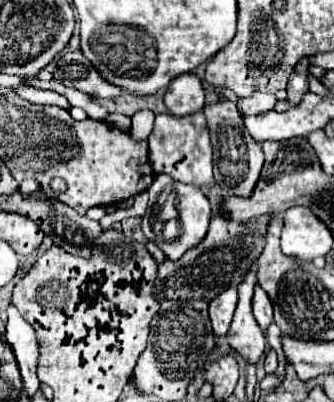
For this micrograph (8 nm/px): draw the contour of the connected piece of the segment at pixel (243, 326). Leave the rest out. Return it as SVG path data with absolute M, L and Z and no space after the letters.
M252 268L246 274L244 282L238 286L240 298L238 298L238 306L234 312L234 320L232 320L230 330L226 334L230 348L236 354L240 354L246 364L256 364L266 350L266 336L258 328L258 324L252 316L252 308L250 308L254 284L256 284L256 272Z

